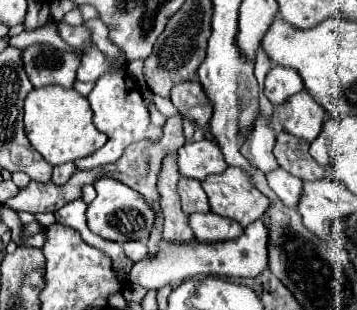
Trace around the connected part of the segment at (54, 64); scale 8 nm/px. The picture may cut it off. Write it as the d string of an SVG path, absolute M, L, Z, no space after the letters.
M31 44L23 48L21 60L35 88L47 84L59 84L63 88L71 88L75 82L77 68L81 64L79 56L61 52L51 44Z

